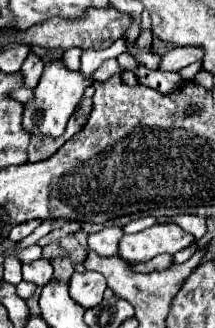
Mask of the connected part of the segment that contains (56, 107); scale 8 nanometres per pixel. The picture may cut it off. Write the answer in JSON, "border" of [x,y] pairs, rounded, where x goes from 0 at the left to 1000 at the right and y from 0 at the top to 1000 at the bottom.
{"border":[[[274,177],[274,183],[237,183],[209,195],[209,213],[191,226],[191,244],[163,268],[163,305],[116,317],[116,396],[135,396],[144,409],[219,409],[219,415],[284,415],[302,384],[312,384],[312,366],[330,360],[340,335],[358,329],[358,317],[377,311],[386,299],[386,274],[423,256],[423,250],[451,250],[451,244],[498,244],[516,238],[526,226],[563,220],[544,183],[488,183],[470,195],[470,207],[451,213],[451,226],[405,244],[386,238],[367,220],[340,220],[302,201],[302,189]]]}

